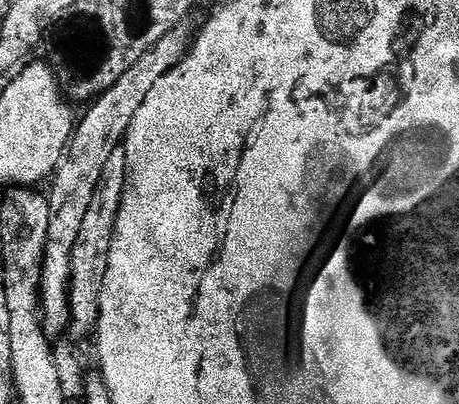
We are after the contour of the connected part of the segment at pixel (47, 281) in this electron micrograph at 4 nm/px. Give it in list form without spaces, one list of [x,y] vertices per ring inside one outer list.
[[[182,25],[173,31],[168,31],[162,39],[156,43],[147,53],[139,57],[130,69],[127,69],[119,81],[104,91],[92,103],[93,107],[86,113],[83,121],[78,122],[74,135],[70,140],[70,145],[66,150],[64,157],[60,161],[53,174],[51,184],[53,187],[51,193],[48,194],[49,208],[51,209],[50,228],[48,229],[47,249],[45,250],[45,261],[43,269],[43,277],[41,278],[41,309],[45,313],[44,326],[48,332],[54,331],[64,332],[69,326],[69,274],[71,273],[72,250],[75,247],[77,237],[81,230],[83,220],[87,214],[87,209],[91,205],[91,200],[99,185],[103,168],[109,160],[116,156],[115,149],[120,148],[124,142],[127,129],[131,125],[136,113],[144,108],[145,101],[150,95],[151,90],[164,76],[166,71],[175,69],[185,59],[191,50],[191,31],[189,35],[188,26]]]

